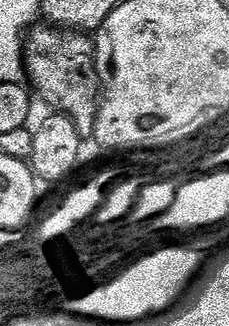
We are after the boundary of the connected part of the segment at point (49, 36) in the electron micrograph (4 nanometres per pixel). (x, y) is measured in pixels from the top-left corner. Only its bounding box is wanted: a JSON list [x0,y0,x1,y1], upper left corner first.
[23,24,101,139]

